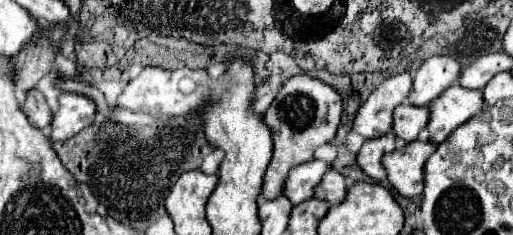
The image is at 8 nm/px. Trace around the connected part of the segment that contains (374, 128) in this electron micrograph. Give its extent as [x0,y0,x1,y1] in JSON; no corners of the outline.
[352,72,412,138]

